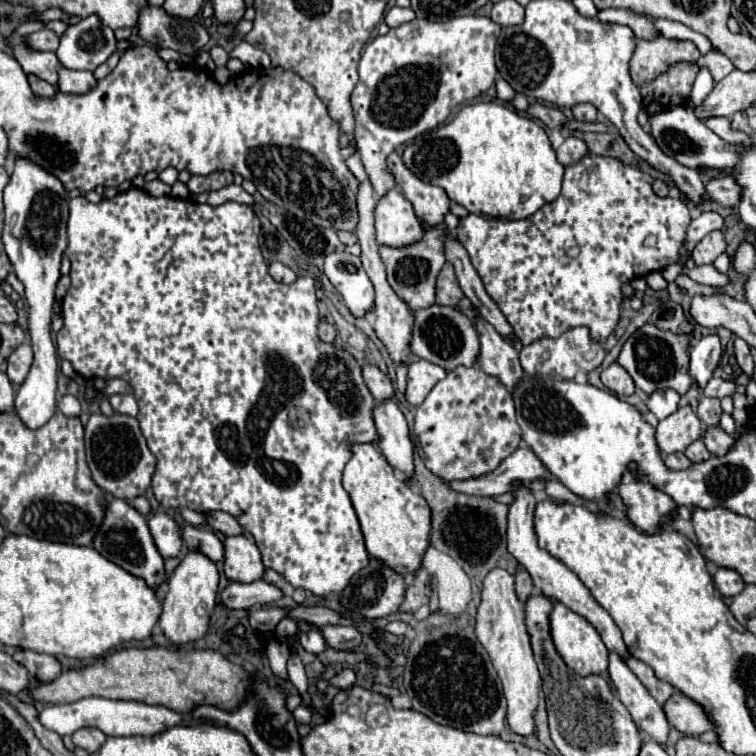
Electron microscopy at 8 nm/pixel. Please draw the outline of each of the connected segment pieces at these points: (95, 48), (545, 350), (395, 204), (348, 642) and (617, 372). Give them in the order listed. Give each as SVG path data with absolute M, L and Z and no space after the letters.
M91 14L77 24L69 24L61 36L57 58L71 70L95 70L117 50L113 30L105 26L97 14Z
M571 328L565 334L561 334L559 338L539 338L539 342L533 342L519 352L521 366L529 376L555 374L563 380L571 380L577 372L587 374L595 370L603 362L603 358L605 358L603 346L591 340L587 328Z
M397 190L387 192L379 198L375 208L375 228L377 228L377 242L403 248L419 242L423 238L423 222L415 216L411 202Z
M325 626L323 638L325 638L327 646L331 646L335 650L353 650L363 640L361 632L353 626Z
M617 362L611 364L609 368L605 368L601 372L601 382L613 390L615 394L619 396L629 396L635 392L635 384L633 384L633 378L627 374L625 368L621 368Z

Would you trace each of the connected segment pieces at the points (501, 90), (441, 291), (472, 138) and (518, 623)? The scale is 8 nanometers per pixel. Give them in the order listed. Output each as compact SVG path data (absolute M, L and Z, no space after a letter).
M497 78L495 80L495 88L497 88L497 98L499 100L505 100L505 102L509 102L511 98L513 98L513 88L503 80L503 78Z
M447 262L447 264L443 266L443 270L439 272L439 278L437 278L435 302L437 302L437 304L457 306L461 298L463 298L463 292L459 290L459 284L457 284L457 278L455 278L455 270L453 270L453 266Z
M497 102L469 104L461 108L451 122L417 136L403 150L403 162L423 182L443 188L447 196L467 208L467 212L507 220L523 220L537 212L543 204L553 202L561 192L565 170L557 162L555 150L551 148L545 130L529 116L517 114L515 110L509 110L507 106Z
M501 568L491 570L483 580L481 604L477 606L477 616L475 616L475 634L483 644L483 648L487 650L499 680L503 682L503 690L507 698L507 720L511 730L523 736L535 734L533 714L539 702L541 676L533 660L529 634L525 628L523 602L519 602L515 594L515 578Z

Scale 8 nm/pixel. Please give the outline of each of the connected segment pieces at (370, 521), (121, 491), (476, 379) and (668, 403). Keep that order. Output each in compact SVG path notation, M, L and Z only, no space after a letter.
M351 444L349 450L351 458L343 472L343 488L347 490L359 518L367 552L399 574L415 574L429 546L431 532L431 510L425 498L405 484L377 446Z
M93 414L85 426L85 448L93 480L103 492L121 500L131 500L145 494L151 484L157 460L149 452L135 418L123 414L113 414L109 418L103 414Z
M459 366L437 382L423 404L417 406L413 438L419 442L425 466L443 480L467 480L495 470L503 458L517 450L521 428L515 422L511 392L477 366Z
M655 390L655 394L647 396L645 404L659 420L663 420L677 410L679 394L675 394L675 390Z

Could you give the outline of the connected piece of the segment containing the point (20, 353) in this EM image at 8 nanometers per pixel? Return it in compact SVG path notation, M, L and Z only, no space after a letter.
M21 344L13 350L13 354L7 358L7 376L11 384L21 384L25 376L29 374L29 368L33 364L33 350L29 344Z

